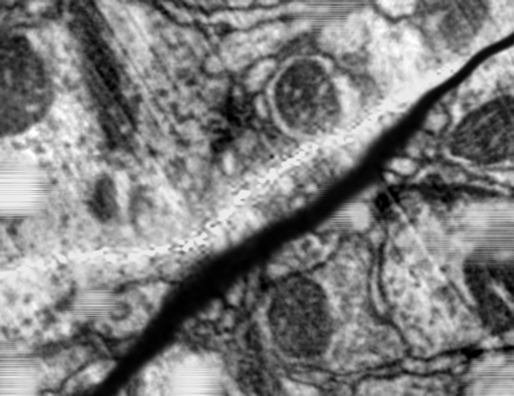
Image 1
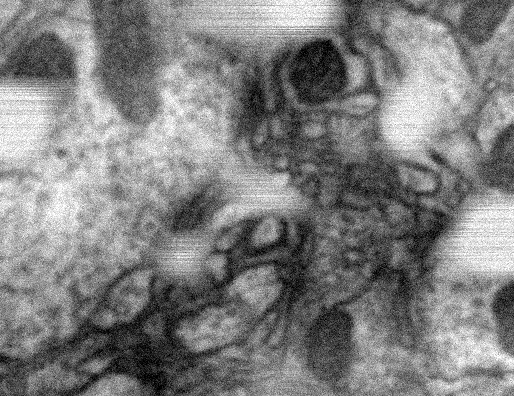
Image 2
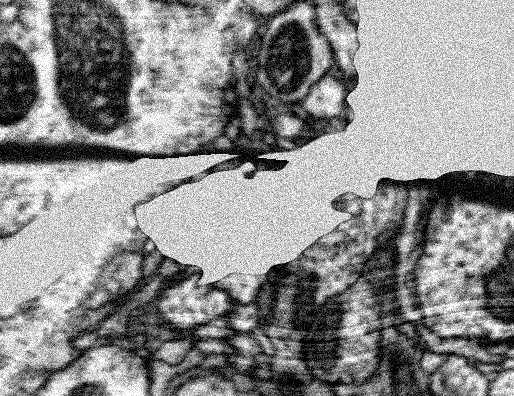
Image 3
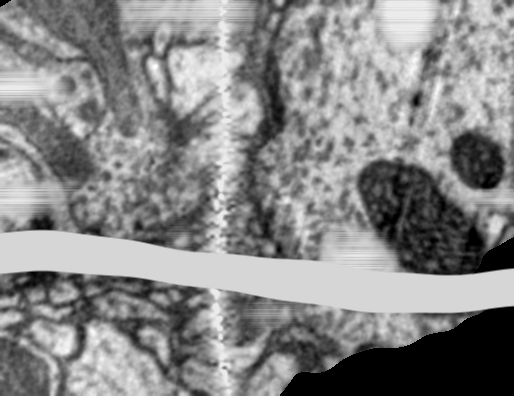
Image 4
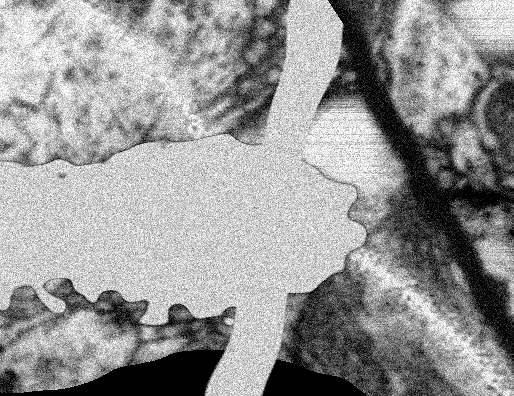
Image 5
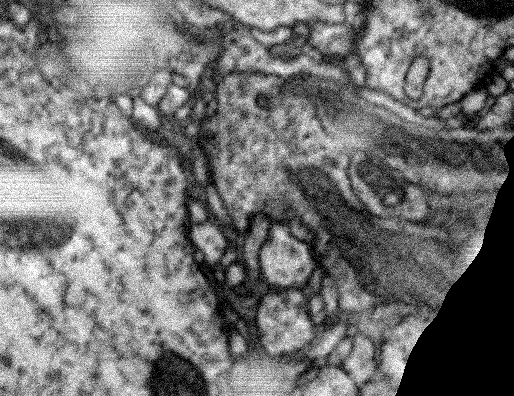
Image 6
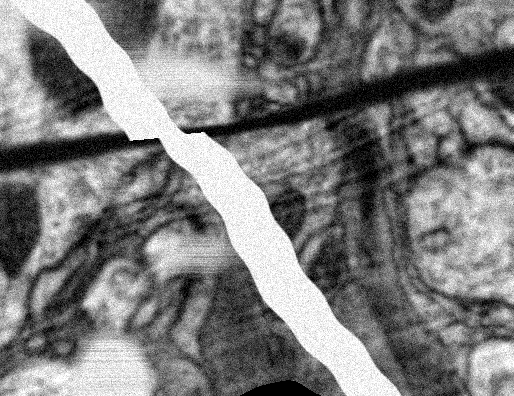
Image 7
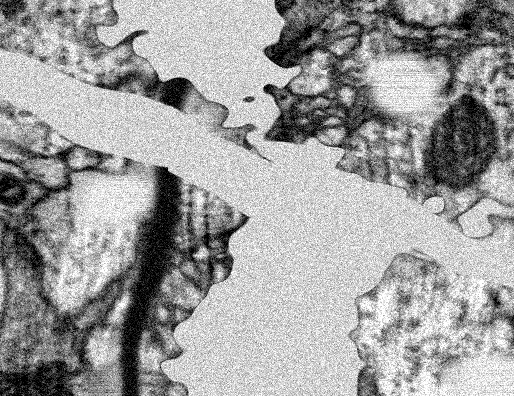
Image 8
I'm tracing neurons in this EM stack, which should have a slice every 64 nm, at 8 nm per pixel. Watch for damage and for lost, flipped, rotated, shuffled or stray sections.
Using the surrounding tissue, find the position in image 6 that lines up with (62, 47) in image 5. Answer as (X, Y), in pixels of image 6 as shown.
(40, 301)

